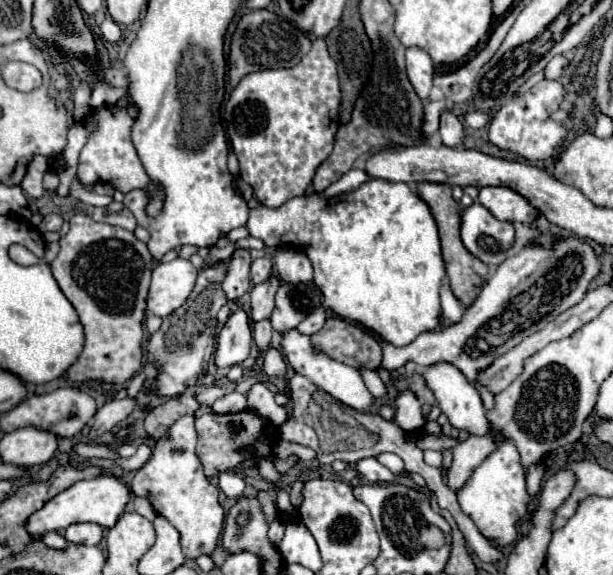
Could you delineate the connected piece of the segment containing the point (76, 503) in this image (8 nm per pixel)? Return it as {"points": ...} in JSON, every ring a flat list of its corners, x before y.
{"points":[[99,475,89,481,77,481,69,489,55,495,51,501,47,501,39,511,35,511,27,523,25,529,31,537,41,539,47,531,61,531,73,523,97,523,101,527,113,527,115,519,123,513,123,507,129,501,129,489,123,485,121,479,113,475]]}

